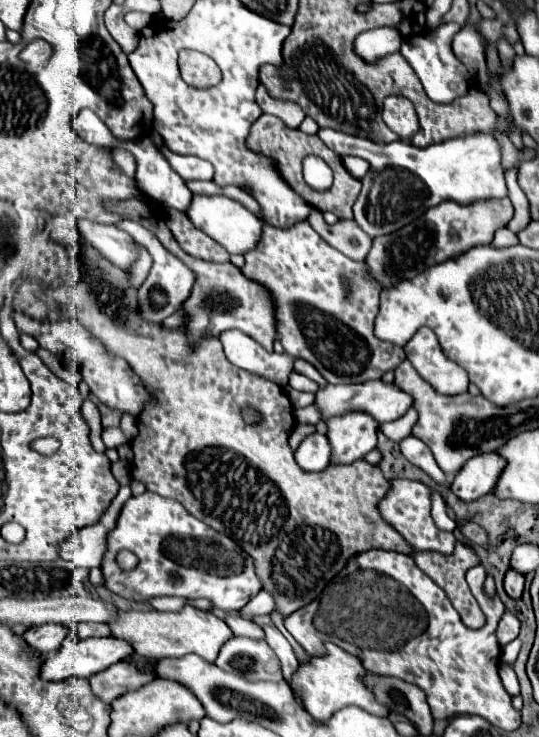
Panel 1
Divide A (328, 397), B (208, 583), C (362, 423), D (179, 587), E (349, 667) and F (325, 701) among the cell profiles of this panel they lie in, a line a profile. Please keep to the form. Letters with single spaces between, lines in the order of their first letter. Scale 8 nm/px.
A
B D
C
E F

